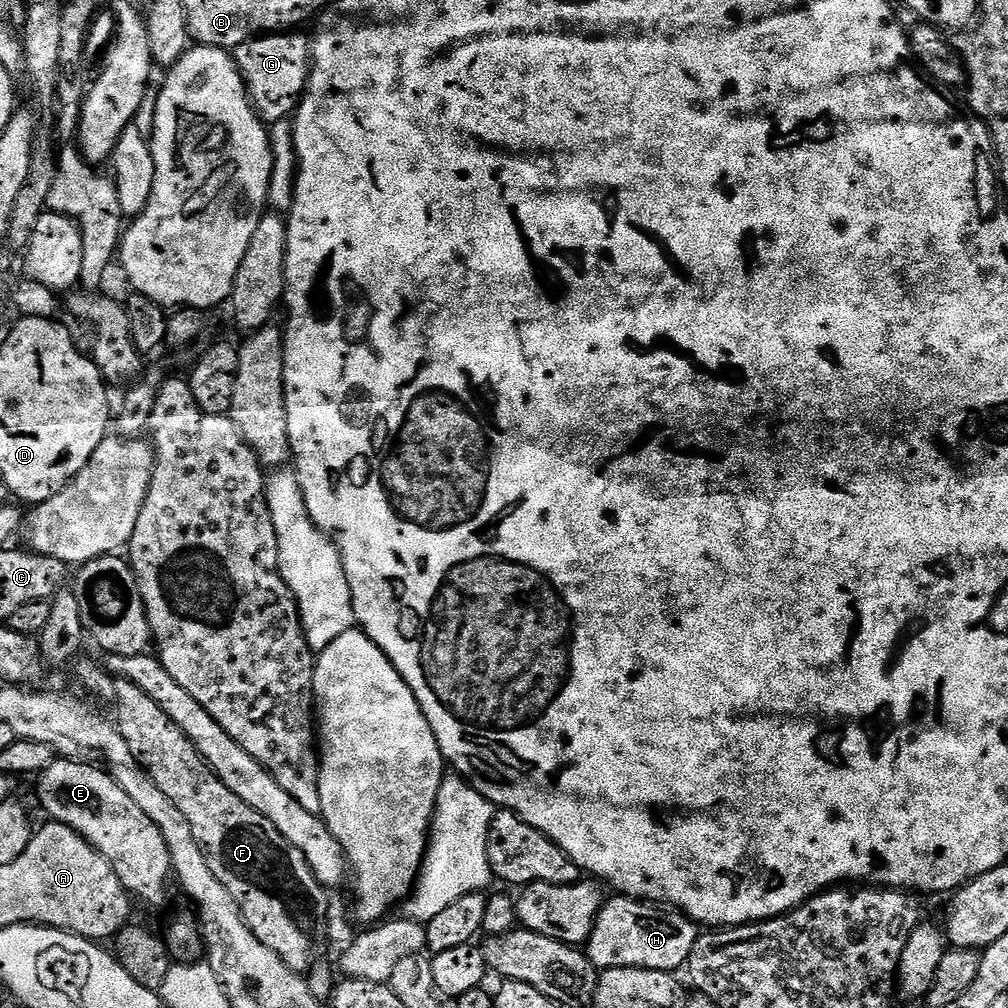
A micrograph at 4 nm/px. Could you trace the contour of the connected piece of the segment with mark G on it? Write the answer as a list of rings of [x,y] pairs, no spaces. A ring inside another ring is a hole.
[[[281,30],[271,34],[261,34],[248,41],[247,44],[240,44],[234,49],[234,59],[237,66],[240,67],[240,72],[244,75],[244,83],[248,85],[248,94],[252,97],[252,106],[256,109],[256,113],[260,116],[265,124],[271,126],[279,120],[287,120],[295,113],[296,108],[300,105],[300,97],[304,95],[304,87],[308,84],[308,76],[312,73],[312,42],[306,35],[303,36],[303,31],[300,30]]]

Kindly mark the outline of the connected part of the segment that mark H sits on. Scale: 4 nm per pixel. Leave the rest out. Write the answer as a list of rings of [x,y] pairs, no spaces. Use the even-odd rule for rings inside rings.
[[[616,894],[605,899],[600,908],[598,918],[594,922],[594,930],[586,945],[588,960],[598,970],[605,968],[645,968],[659,972],[675,973],[676,968],[683,969],[688,963],[690,950],[694,950],[694,942],[698,935],[698,925],[683,912],[671,907],[661,906],[639,898]]]

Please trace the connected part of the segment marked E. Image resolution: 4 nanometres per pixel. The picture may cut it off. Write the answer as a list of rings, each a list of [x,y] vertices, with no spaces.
[[[53,759],[52,764],[39,773],[36,792],[40,795],[40,804],[49,812],[51,819],[58,824],[70,826],[82,839],[88,840],[112,864],[118,878],[133,897],[141,896],[148,904],[160,904],[164,900],[164,891],[168,888],[168,879],[173,879],[172,855],[162,836],[162,830],[146,818],[138,802],[114,782],[114,778],[103,767],[94,764],[80,764],[76,760]]]

